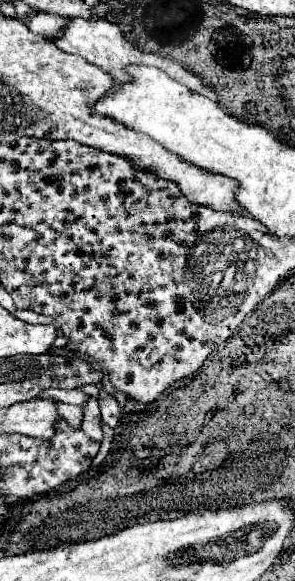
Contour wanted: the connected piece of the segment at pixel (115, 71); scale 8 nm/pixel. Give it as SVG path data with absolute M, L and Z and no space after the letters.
M80 17L68 19L68 25L52 39L52 43L54 43L56 47L60 47L62 51L66 51L66 53L80 55L80 57L84 57L88 63L92 63L92 65L96 65L96 67L100 67L100 69L106 69L106 71L114 77L116 83L126 83L126 81L130 81L128 75L126 75L126 71L124 71L128 65L156 65L158 69L162 69L164 73L168 73L168 75L170 75L172 79L176 79L178 83L182 83L182 85L190 87L192 91L202 93L202 95L206 95L206 97L210 97L210 99L216 101L216 95L214 95L196 75L192 75L190 71L182 69L176 61L172 61L172 59L168 59L168 57L158 57L158 55L150 55L150 53L142 53L142 51L134 49L134 47L124 39L124 35L120 33L118 25L114 25L114 23L110 23L110 21L102 19L102 17L90 17L88 21L84 21L84 19L80 19Z

